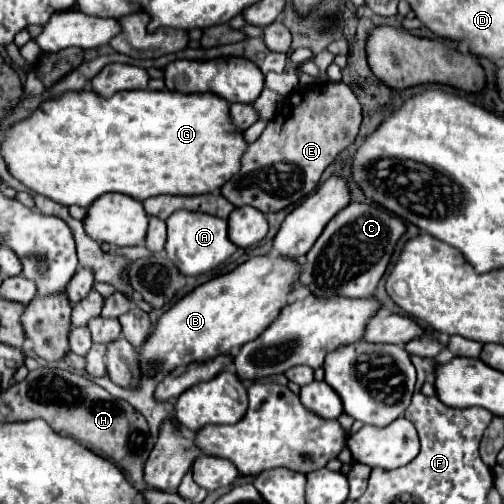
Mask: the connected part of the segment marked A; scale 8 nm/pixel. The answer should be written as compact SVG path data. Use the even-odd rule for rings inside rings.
M176 211L166 219L166 227L168 227L166 253L178 265L182 275L208 273L236 251L236 245L228 241L228 225L220 217L192 211Z

